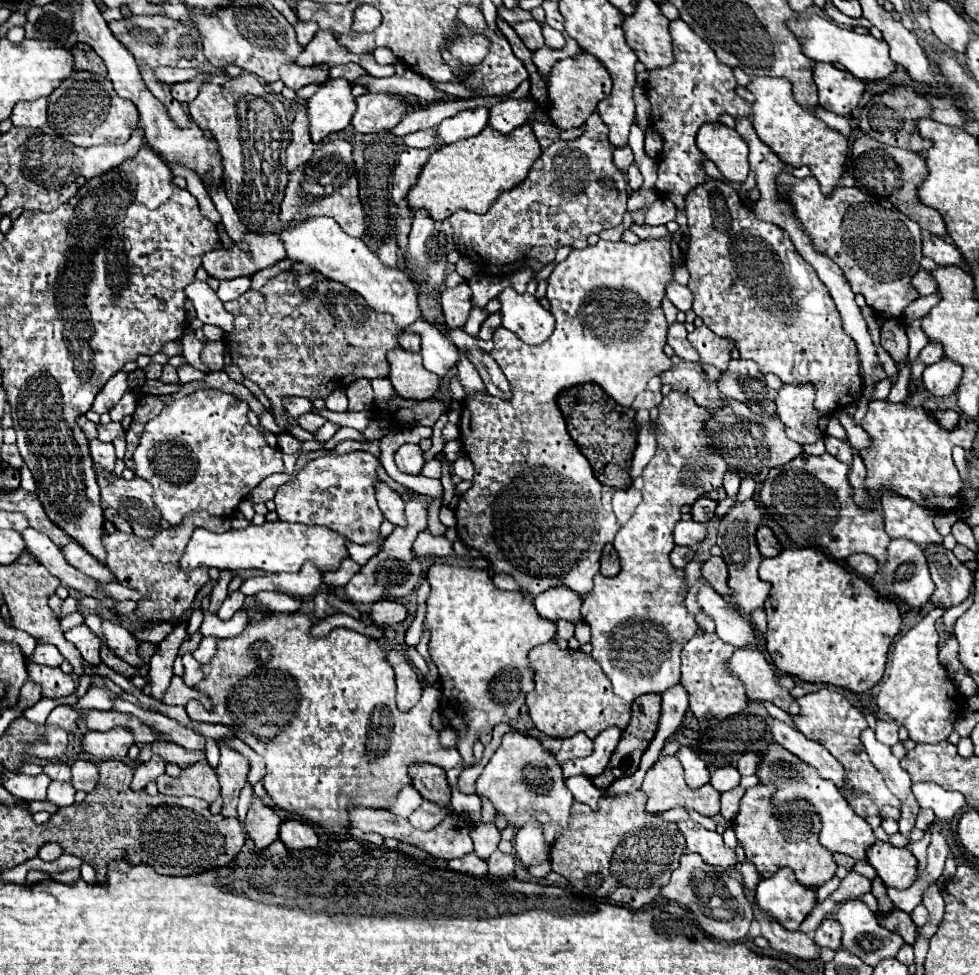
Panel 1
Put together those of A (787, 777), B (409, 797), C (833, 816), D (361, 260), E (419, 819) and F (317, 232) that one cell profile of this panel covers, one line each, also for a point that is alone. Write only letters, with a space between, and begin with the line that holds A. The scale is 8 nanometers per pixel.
A C
B
D F
E

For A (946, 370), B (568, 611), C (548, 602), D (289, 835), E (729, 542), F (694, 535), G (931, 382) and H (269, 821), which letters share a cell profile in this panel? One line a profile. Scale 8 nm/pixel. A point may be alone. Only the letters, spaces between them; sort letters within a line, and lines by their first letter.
A G
B C
D
E
F
H

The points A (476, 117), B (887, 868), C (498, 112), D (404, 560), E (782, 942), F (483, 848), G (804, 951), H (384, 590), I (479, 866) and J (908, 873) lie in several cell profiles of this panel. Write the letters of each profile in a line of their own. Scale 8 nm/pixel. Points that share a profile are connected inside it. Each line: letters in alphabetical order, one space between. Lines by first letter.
A
B J
C
D H
E G
F
I

